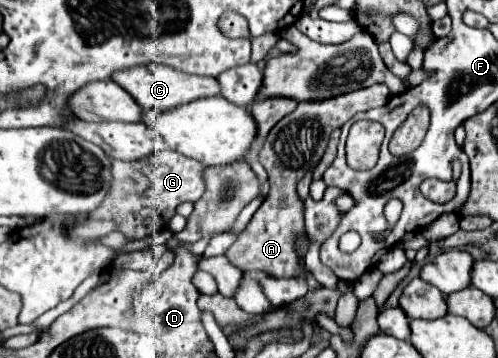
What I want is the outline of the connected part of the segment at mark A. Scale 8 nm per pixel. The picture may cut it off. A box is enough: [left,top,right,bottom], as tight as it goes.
[227,85,389,283]

